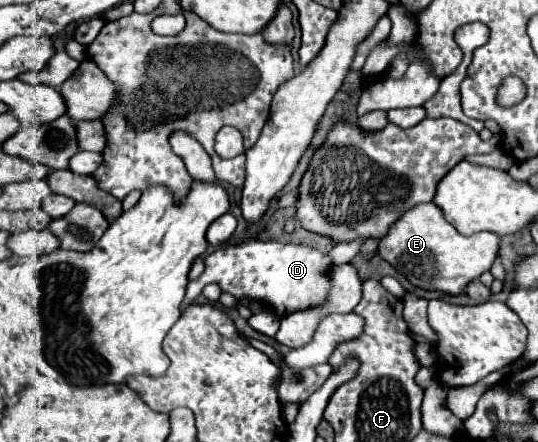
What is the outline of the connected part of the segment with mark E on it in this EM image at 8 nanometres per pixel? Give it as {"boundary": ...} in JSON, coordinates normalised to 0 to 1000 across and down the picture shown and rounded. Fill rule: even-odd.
{"boundary":[[[809,459],[771,464],[734,509],[723,514],[719,532],[704,545],[704,577],[749,618],[771,649],[794,658],[823,658],[835,667],[861,663],[864,645],[887,631],[894,618],[913,609],[916,586],[928,568],[928,532],[883,527],[875,536],[846,523],[816,477]]]}

